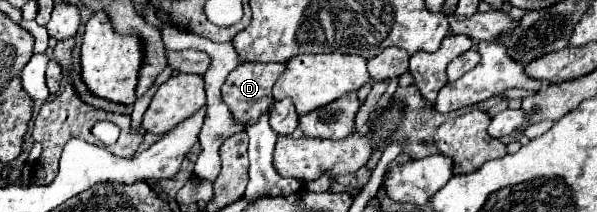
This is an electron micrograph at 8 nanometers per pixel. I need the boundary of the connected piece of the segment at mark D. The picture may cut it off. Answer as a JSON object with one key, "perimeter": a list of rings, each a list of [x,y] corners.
{"perimeter":[[[241,63],[229,73],[227,81],[221,87],[221,95],[229,107],[235,123],[249,127],[249,125],[257,123],[257,119],[265,111],[269,111],[269,107],[273,105],[271,87],[277,81],[277,77],[281,75],[281,71],[283,71],[283,63]]]}

